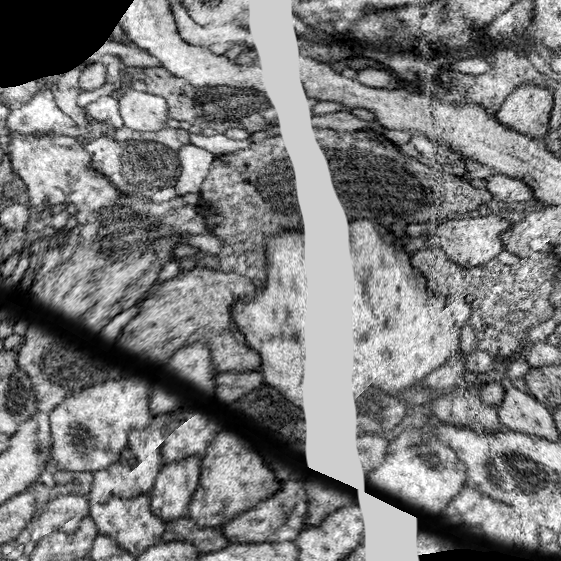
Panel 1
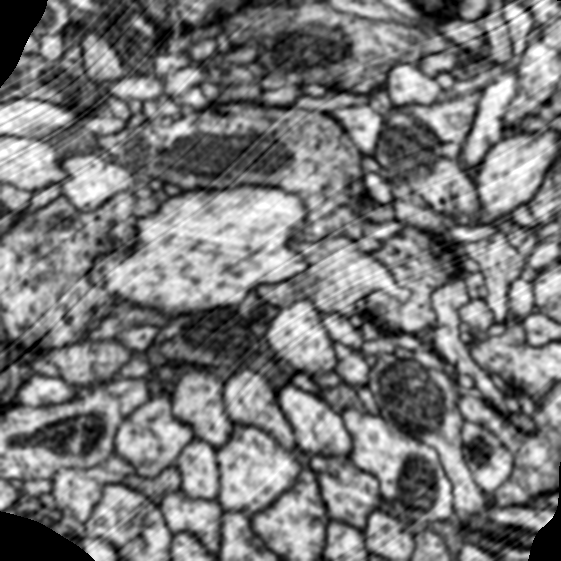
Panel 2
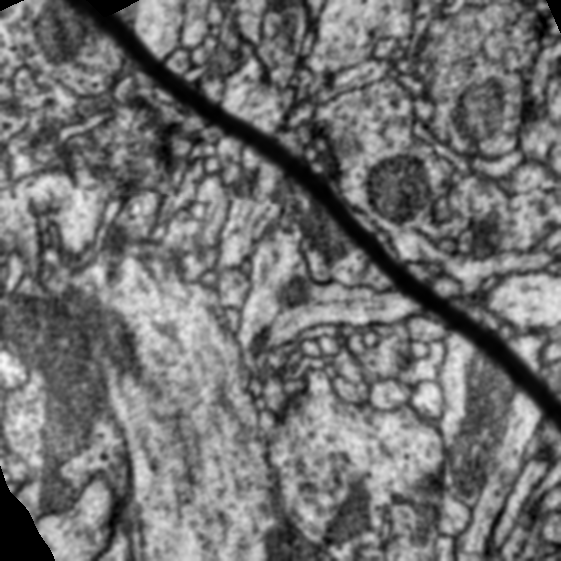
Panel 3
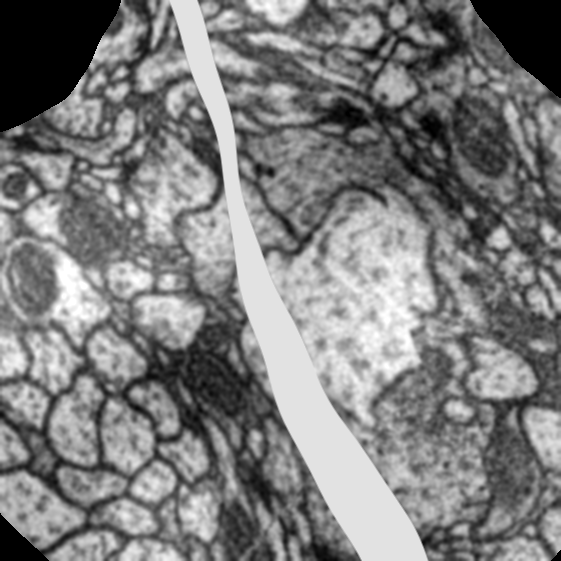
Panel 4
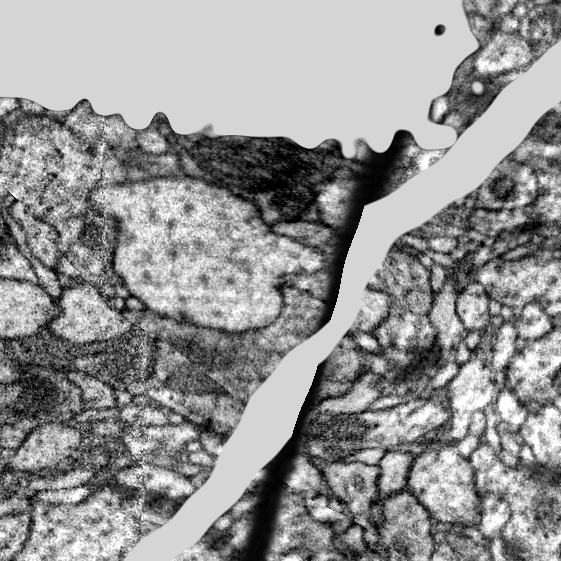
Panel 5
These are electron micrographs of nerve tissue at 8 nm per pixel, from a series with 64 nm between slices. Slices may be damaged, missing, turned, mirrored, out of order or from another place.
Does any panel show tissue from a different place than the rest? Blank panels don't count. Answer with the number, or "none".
3

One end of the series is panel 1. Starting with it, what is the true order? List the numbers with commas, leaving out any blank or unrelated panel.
1, 2, 5, 4

